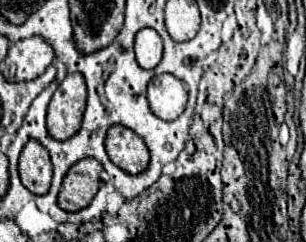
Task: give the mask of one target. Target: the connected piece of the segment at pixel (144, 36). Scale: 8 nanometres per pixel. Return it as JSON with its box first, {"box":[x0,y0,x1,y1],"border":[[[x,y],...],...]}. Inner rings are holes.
{"box":[135,28,163,70],"border":[[[143,28],[141,32],[137,32],[135,36],[135,56],[141,68],[145,70],[153,70],[163,56],[163,42],[159,38],[159,34],[151,28]]]}

